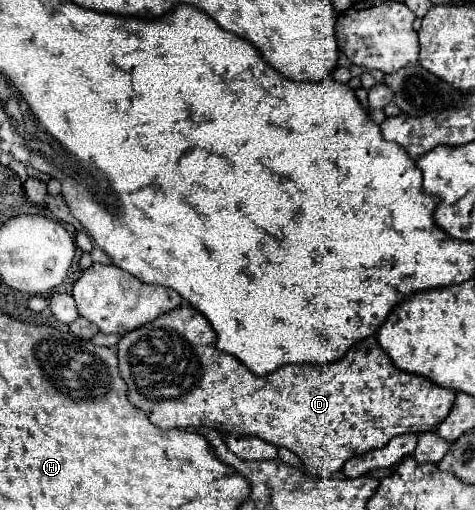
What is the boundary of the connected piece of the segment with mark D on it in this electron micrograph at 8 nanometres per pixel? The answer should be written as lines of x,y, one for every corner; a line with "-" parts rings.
181,304
157,316
149,324
127,332
117,344
117,356
119,372
129,388
129,402
147,412
149,420
157,428
191,430
207,426
219,432
257,436
277,448
283,446
295,452
303,460
308,473
323,478
343,470
347,460
383,448
393,436
433,430
445,420
455,400
453,390
441,388
419,374
395,368
389,356
379,348
375,336
355,342
343,358
331,364
293,364
281,366
267,376
257,376
235,356
215,348
215,330
209,320
189,304

